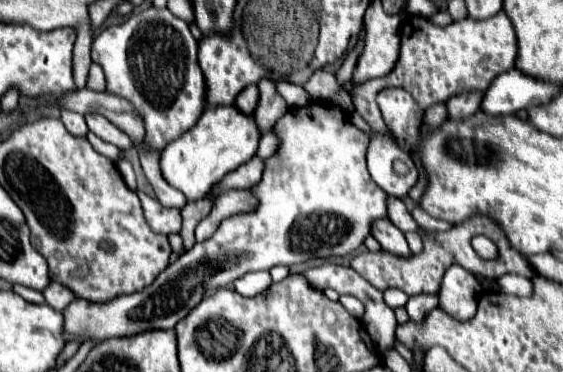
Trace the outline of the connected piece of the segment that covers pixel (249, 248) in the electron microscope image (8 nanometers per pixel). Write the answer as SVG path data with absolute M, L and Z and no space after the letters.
M313 106L301 108L297 112L287 112L283 120L275 126L281 148L279 152L265 160L265 172L257 186L253 186L253 194L259 198L259 208L253 214L239 214L223 220L223 224L217 228L217 232L205 240L203 244L195 244L189 252L179 256L175 264L169 264L153 282L153 286L147 286L141 292L127 294L113 298L109 302L97 304L89 300L75 300L67 310L63 310L65 326L63 326L63 338L65 344L85 340L99 344L107 338L123 338L131 334L141 334L143 330L171 330L181 318L185 318L203 298L205 288L221 288L231 284L233 280L241 278L247 272L259 272L259 270L271 270L277 264L301 264L309 258L327 258L327 256L347 256L355 252L365 236L371 230L371 222L377 218L387 216L387 194L375 186L367 172L365 164L365 152L367 152L367 134L357 130L347 114L339 108L323 108L321 116L311 116Z

